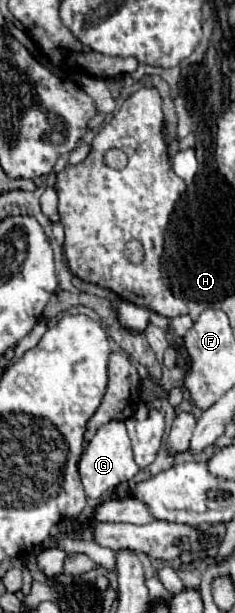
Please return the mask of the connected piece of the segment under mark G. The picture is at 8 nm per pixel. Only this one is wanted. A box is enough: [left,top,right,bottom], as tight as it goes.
[79,422,139,498]

